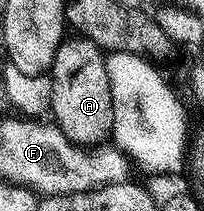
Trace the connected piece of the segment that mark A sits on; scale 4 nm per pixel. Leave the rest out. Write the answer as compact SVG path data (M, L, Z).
M74 35L70 38L63 40L62 44L59 45L58 50L54 55L54 61L50 65L50 72L48 78L51 81L51 101L49 112L54 115L52 117L53 124L58 126L60 131L64 131L64 135L69 141L75 141L77 145L85 145L87 147L93 147L95 145L101 145L107 140L114 132L114 120L112 119L112 91L110 90L110 80L108 79L108 71L106 70L106 59L103 50L99 49L97 44L92 41L86 40L81 35Z

